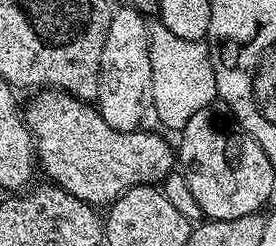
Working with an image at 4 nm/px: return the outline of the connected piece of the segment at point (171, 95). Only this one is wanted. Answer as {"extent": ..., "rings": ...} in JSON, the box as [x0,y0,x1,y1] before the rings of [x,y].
{"extent":[147,22,219,130],"rings":[[[161,22],[148,23],[147,41],[149,66],[153,70],[153,116],[155,112],[156,118],[167,128],[182,130],[189,118],[197,114],[197,110],[212,107],[219,95],[217,78],[213,74],[211,49],[203,40],[177,38],[177,34],[173,34],[173,30],[169,30]]]}

